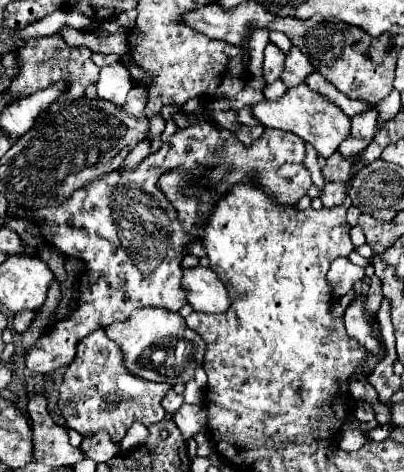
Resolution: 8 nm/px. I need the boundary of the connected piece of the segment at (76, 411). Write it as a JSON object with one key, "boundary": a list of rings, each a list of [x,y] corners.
{"boundary":[[[98,329],[76,347],[76,357],[72,365],[68,365],[64,373],[64,381],[60,385],[58,409],[68,425],[80,435],[90,435],[96,431],[108,431],[114,443],[120,443],[132,423],[152,425],[164,419],[166,411],[160,401],[170,387],[166,383],[144,381],[136,375],[124,371],[124,361],[120,357],[120,349],[112,343],[104,329]]]}

